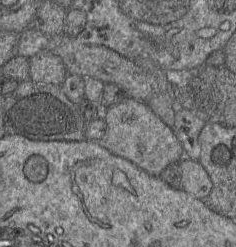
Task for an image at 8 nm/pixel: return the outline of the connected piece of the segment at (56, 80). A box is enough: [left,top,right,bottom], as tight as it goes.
[29,49,67,86]

